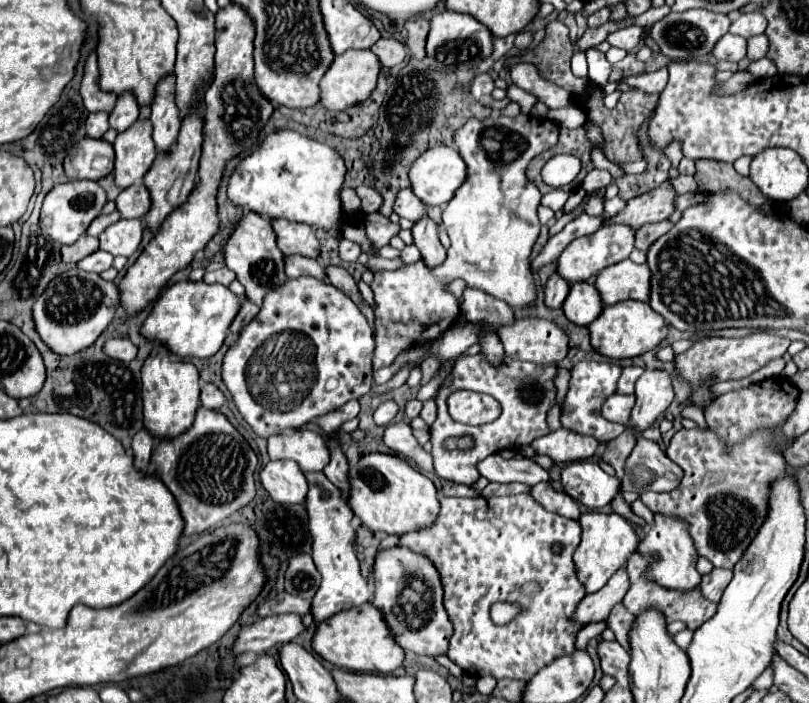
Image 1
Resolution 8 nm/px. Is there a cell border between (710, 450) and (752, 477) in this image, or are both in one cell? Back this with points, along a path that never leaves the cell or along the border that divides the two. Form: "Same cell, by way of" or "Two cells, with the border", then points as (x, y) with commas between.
Same cell, by way of (728, 475)

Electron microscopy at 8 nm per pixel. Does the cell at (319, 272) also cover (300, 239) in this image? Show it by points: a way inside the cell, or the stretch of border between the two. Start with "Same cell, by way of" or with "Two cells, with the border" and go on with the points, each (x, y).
Two cells, with the border (285, 258), (293, 256), (302, 256), (308, 257), (308, 259), (318, 260)

